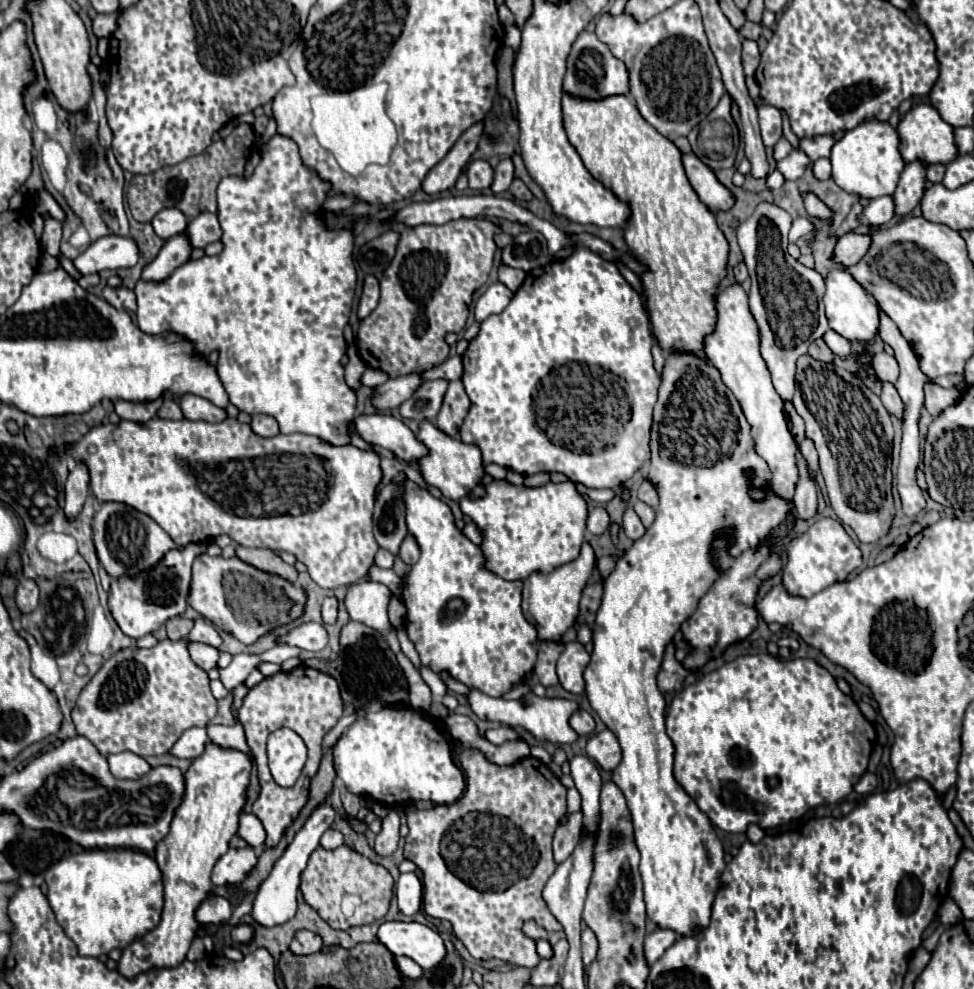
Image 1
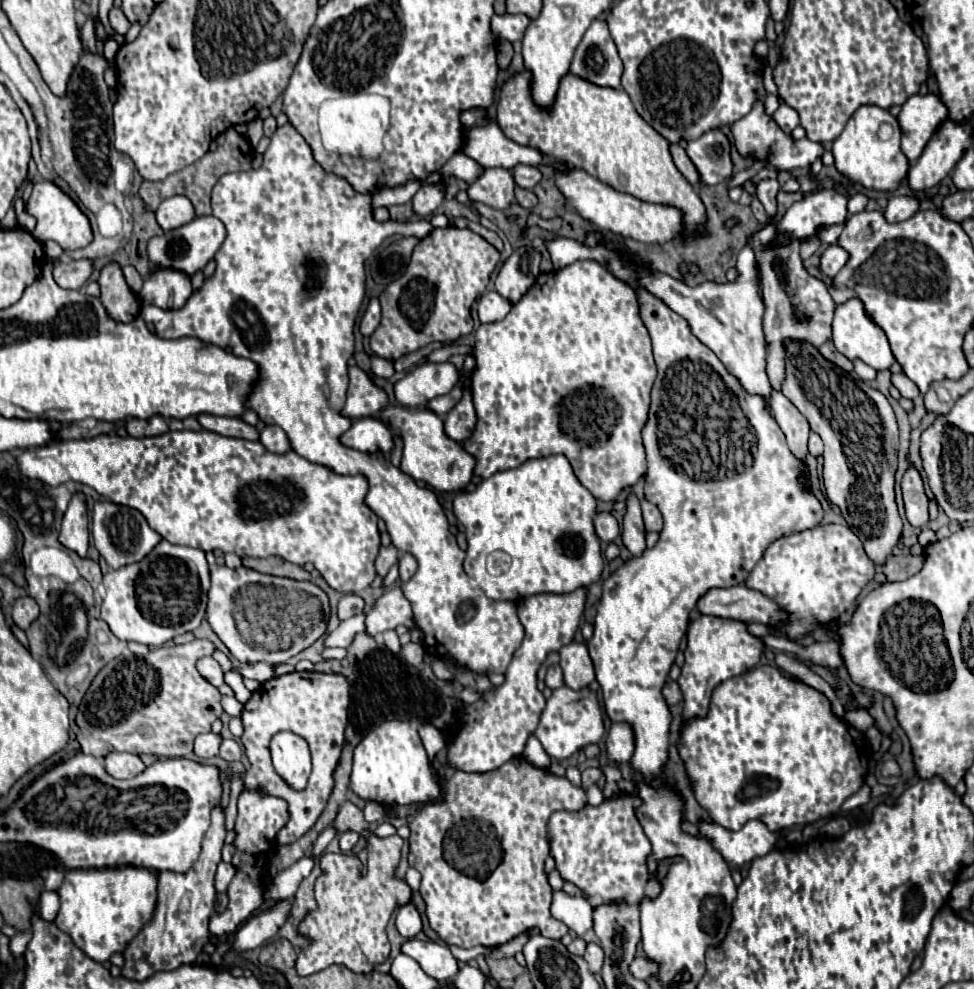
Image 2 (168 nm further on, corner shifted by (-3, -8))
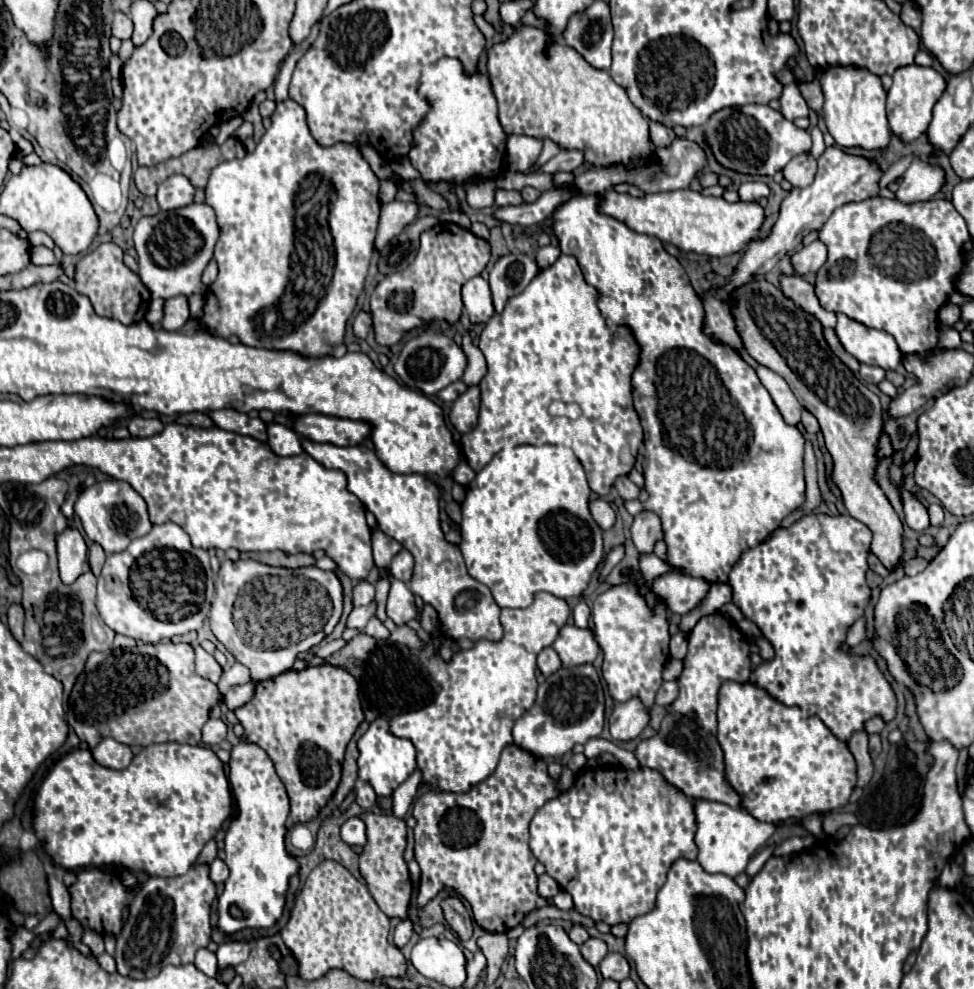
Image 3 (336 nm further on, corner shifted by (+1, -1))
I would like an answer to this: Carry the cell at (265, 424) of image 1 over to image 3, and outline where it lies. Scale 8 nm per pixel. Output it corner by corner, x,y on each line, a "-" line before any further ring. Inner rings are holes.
268,424
268,446
278,454
278,456
296,456
302,454
302,440
300,436
282,424

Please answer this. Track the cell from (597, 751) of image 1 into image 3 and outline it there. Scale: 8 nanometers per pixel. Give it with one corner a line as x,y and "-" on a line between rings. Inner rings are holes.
630,698
628,702
614,706
608,726
614,740
634,740
646,728
648,722
648,708
640,702
640,698

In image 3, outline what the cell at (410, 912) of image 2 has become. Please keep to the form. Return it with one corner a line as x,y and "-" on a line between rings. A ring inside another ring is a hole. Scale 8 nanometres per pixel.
402,920
398,926
396,926
396,932
394,932
394,946
396,948
402,948
402,946
406,946
408,944
408,940
410,940
410,936
412,936
412,924
410,924
410,920

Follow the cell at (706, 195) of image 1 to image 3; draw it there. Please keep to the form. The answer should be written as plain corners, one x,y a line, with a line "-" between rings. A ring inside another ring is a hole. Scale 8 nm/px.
650,122
650,142
654,146
668,146
676,134
668,126
660,126
660,122

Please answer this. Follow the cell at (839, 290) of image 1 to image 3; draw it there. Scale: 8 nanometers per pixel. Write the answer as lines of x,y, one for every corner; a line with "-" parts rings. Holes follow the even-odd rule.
838,314
836,334
846,352
862,364
880,366
882,370
896,370
902,362
902,352
888,332
868,328
844,314

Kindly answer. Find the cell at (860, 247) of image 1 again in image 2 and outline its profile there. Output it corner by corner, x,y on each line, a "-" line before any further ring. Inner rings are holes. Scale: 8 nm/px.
830,245
820,259
820,269
828,275
828,277
836,277
836,273
846,265
848,261
848,253
844,249
840,249
840,245

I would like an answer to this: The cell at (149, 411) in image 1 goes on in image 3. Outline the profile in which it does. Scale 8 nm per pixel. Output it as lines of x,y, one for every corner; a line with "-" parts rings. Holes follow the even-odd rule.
136,416
128,422
128,430
132,436
136,438
148,438
148,436
154,436
154,434
160,434
162,432
162,422
158,418
142,418
142,416

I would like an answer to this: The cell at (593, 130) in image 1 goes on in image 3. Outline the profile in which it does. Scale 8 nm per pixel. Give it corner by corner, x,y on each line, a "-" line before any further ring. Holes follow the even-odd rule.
516,26
514,34
488,48
488,76
498,98
500,122
506,134
526,134
534,138
550,138
560,148
582,150
588,164
596,168
628,162
632,158
650,156
648,120
632,106
626,90
618,86
606,70
596,70
584,62
576,50
558,44
544,28

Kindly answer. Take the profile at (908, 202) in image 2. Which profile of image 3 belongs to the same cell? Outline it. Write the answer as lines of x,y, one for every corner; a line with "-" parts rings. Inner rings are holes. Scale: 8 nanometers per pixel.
914,158
912,166
904,172
904,178
896,190
896,198
902,202
930,200
946,184
946,172
938,164
930,164
922,158

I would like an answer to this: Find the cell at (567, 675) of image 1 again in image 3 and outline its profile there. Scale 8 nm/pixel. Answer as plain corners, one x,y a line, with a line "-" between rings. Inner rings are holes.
564,624
552,644
562,660
562,666
580,666
594,662
598,656
598,642
588,628
578,628
574,624

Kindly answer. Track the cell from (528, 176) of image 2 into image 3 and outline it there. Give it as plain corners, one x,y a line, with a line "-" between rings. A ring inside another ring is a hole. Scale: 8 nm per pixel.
560,150
560,154
556,154
550,162
546,162
538,172
548,172
548,174
558,170
574,172
582,166
584,166
584,154
580,150

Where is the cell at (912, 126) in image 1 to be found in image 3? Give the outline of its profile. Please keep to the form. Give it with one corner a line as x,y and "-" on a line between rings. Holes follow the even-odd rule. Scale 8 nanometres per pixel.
918,64
900,66
900,70
896,70
896,74
892,78
894,78
894,82
888,90
888,102
886,102
888,122
890,122
890,128
894,134
898,134
904,142
912,142
922,132
928,130
928,124
932,120
932,108
944,94
946,80
934,68
918,66

